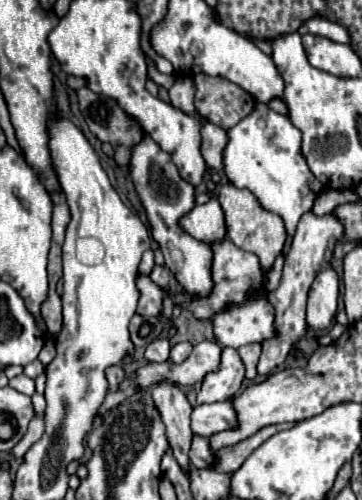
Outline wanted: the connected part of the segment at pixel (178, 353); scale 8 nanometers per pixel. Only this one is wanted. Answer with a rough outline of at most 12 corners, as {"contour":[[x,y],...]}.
{"contour":[[176,343],[170,361],[178,363],[190,355],[192,343]]}

